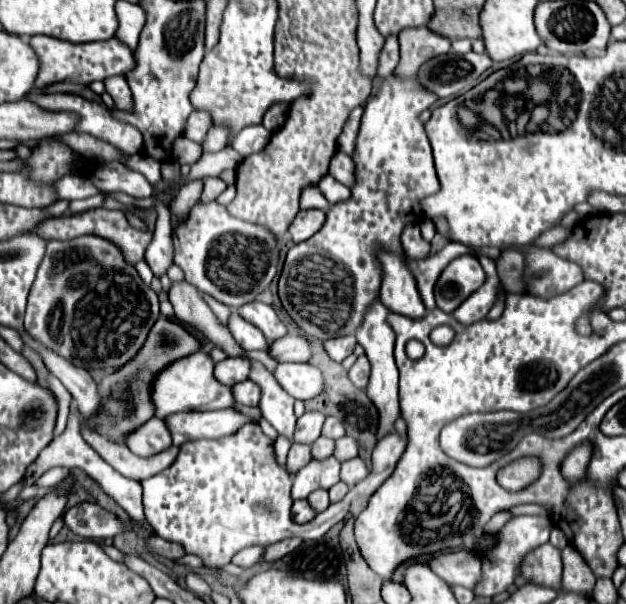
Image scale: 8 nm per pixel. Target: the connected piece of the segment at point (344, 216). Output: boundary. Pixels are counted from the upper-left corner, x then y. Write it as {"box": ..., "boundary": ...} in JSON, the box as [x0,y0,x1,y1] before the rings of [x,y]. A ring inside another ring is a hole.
{"box":[281,76,471,340],"boundary":[[[389,76],[389,78],[385,78],[377,96],[373,96],[365,104],[365,112],[363,112],[361,128],[359,128],[359,140],[355,144],[355,156],[351,156],[353,164],[355,164],[355,184],[351,186],[351,196],[343,202],[333,204],[327,212],[327,220],[325,220],[323,228],[315,236],[311,236],[309,240],[295,244],[287,252],[287,258],[285,258],[285,262],[287,262],[287,292],[281,296],[283,306],[289,312],[289,316],[295,320],[295,324],[299,328],[303,328],[303,332],[307,336],[319,338],[319,340],[329,340],[335,336],[355,334],[355,328],[359,328],[359,320],[363,320],[363,312],[367,312],[367,304],[371,304],[371,300],[375,300],[375,292],[381,286],[383,268],[379,268],[379,260],[375,256],[375,244],[383,244],[383,248],[395,248],[395,252],[399,252],[403,256],[407,268],[411,268],[411,274],[415,274],[415,282],[417,282],[421,300],[427,310],[435,308],[433,288],[435,288],[435,282],[437,282],[439,274],[443,272],[443,268],[453,258],[457,258],[465,252],[471,254],[471,250],[463,244],[449,244],[434,256],[423,258],[423,260],[411,260],[405,256],[405,252],[401,248],[401,240],[399,240],[403,228],[409,222],[423,220],[421,200],[439,190],[439,180],[437,180],[435,166],[433,166],[431,146],[429,146],[427,134],[425,134],[423,122],[417,118],[419,112],[427,110],[435,100],[437,100],[435,94],[427,92],[413,78],[399,80],[395,76]]]}

